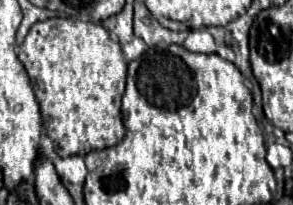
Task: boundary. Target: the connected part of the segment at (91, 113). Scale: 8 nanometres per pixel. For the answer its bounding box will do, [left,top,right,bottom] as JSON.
[19,18,127,158]

